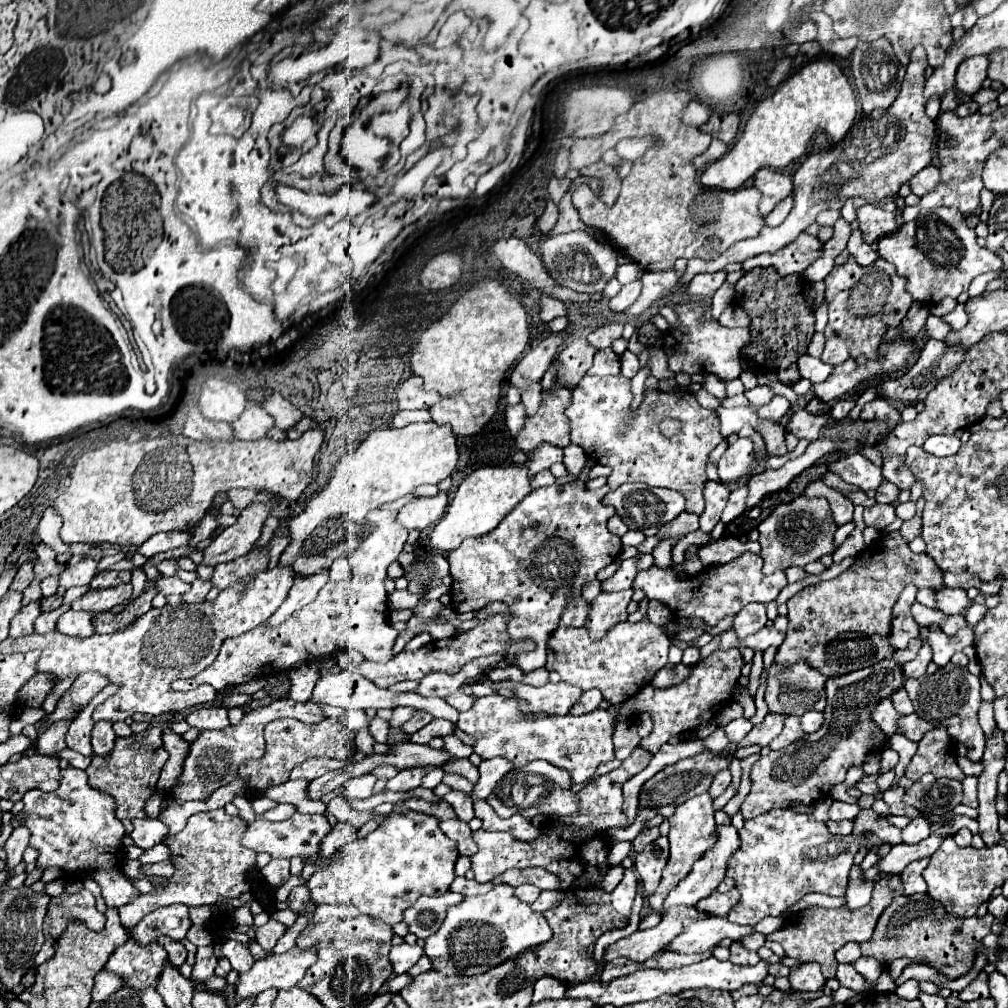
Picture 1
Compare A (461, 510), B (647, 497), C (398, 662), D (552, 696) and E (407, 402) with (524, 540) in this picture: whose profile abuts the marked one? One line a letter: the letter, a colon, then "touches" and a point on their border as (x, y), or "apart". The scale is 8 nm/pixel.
A: touches (493, 528)
B: touches (607, 504)
C: touches (518, 639)
D: apart
E: apart

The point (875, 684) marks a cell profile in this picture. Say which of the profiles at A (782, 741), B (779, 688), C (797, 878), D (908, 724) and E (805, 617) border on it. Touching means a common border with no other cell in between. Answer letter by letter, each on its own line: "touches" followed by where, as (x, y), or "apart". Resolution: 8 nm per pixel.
A: touches (789, 744)
B: touches (825, 694)
C: touches (767, 812)
D: apart
E: touches (860, 668)

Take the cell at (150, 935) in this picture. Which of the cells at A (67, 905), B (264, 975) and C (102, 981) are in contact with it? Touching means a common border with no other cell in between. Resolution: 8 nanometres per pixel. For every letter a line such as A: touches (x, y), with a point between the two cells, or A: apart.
A: apart
B: apart
C: apart

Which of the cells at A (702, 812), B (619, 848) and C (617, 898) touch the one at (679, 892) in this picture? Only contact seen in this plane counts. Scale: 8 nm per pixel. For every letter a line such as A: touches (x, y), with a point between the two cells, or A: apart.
A: touches (690, 869)
B: apart
C: apart

